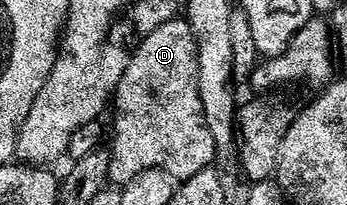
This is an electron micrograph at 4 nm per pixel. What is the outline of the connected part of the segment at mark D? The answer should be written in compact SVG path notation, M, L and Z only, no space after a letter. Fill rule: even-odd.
M177 16L166 20L166 24L158 24L158 28L154 28L150 33L143 35L139 39L140 43L136 46L136 51L133 49L128 55L128 63L122 72L122 76L116 85L116 93L110 99L112 110L112 130L110 126L110 138L112 134L112 146L110 145L110 168L108 169L108 177L113 183L127 184L132 182L139 174L147 170L165 170L171 174L173 179L183 180L194 176L196 172L202 172L209 169L213 165L215 155L215 145L213 144L210 132L205 129L203 120L203 108L199 100L199 90L196 87L196 44L195 37L192 35L191 28L188 26L188 21L184 16Z

